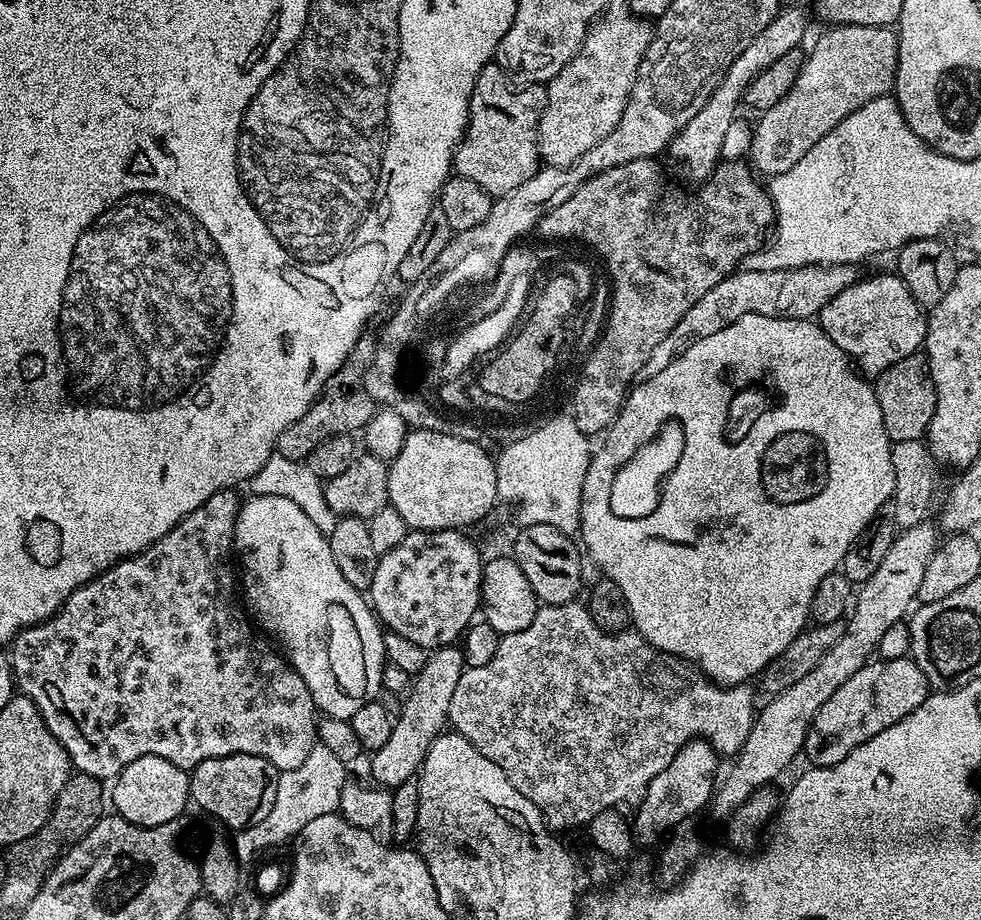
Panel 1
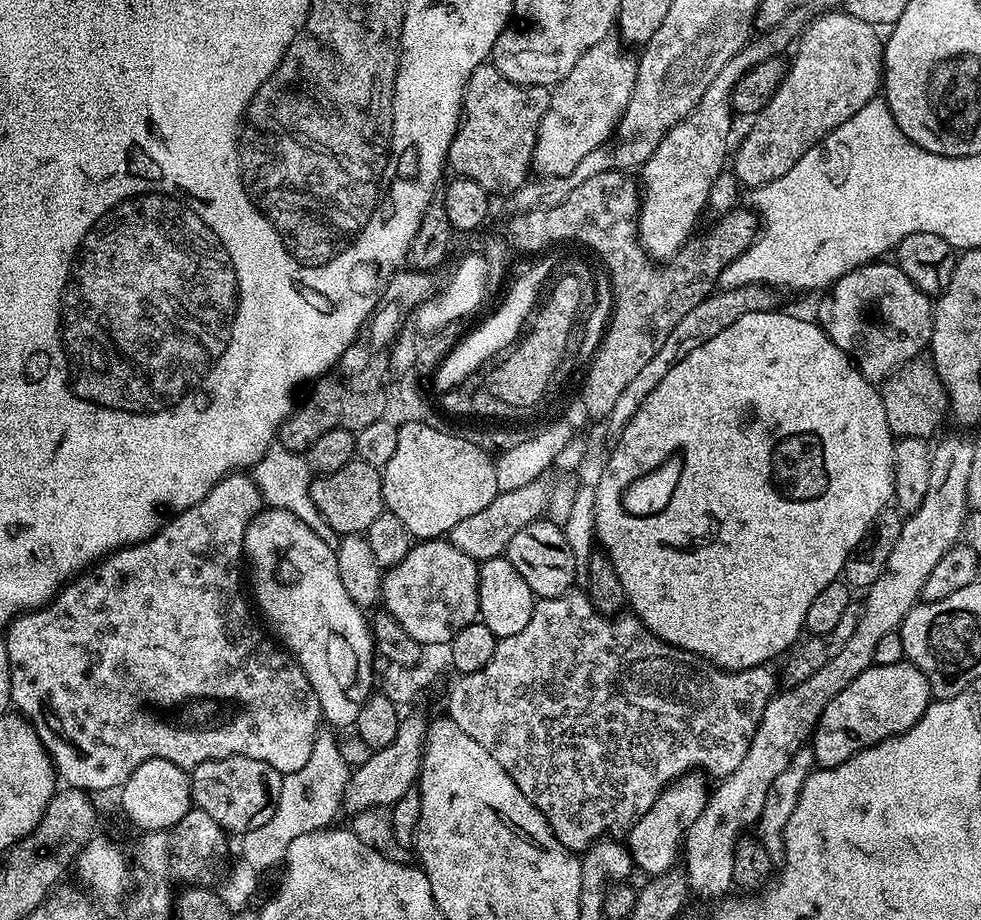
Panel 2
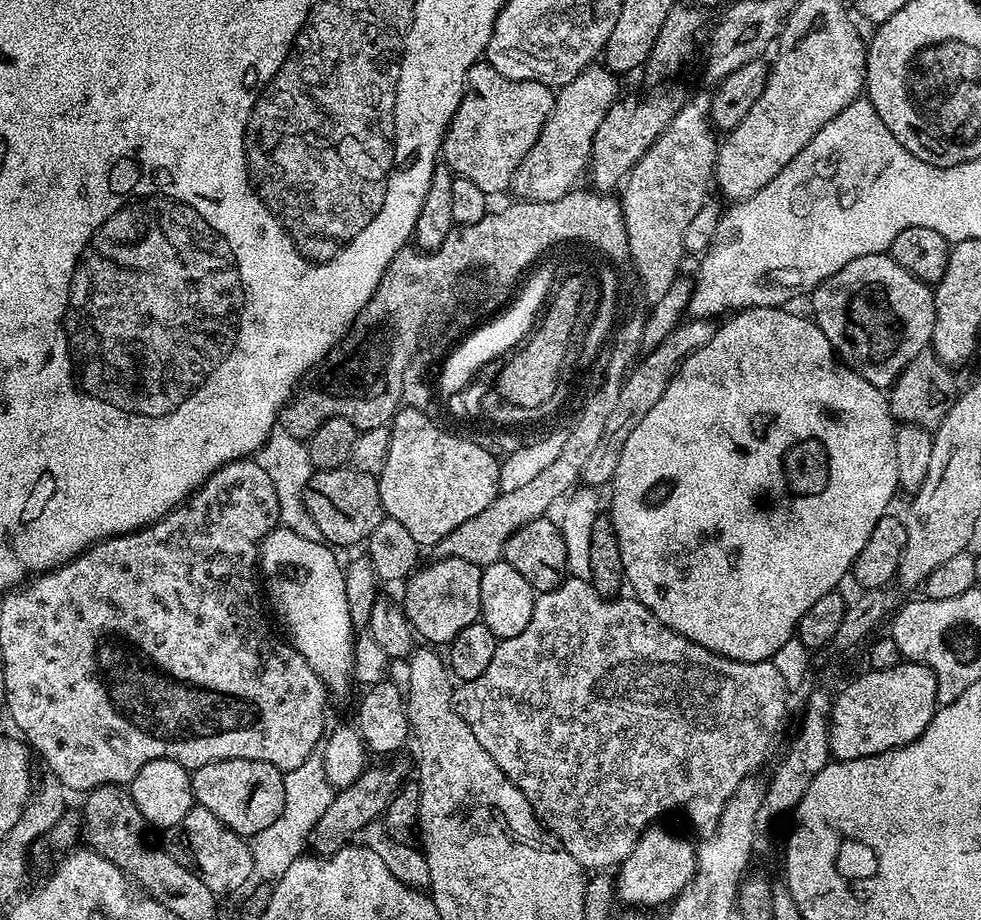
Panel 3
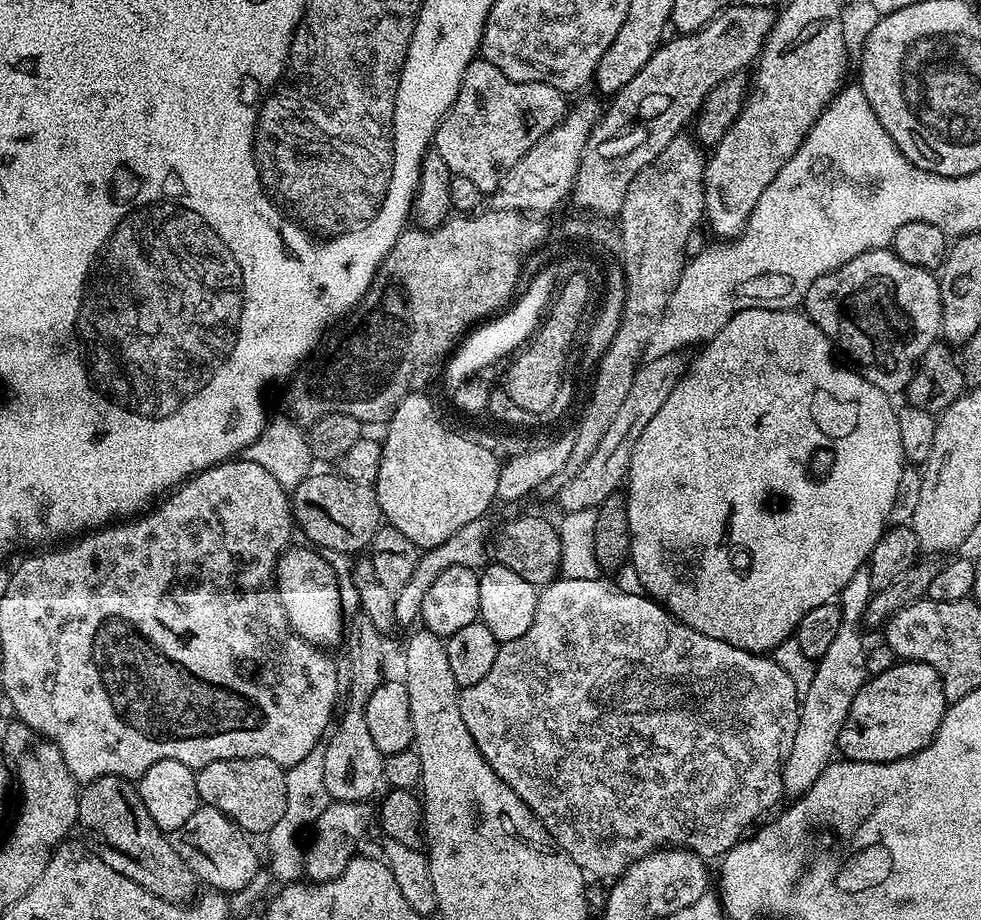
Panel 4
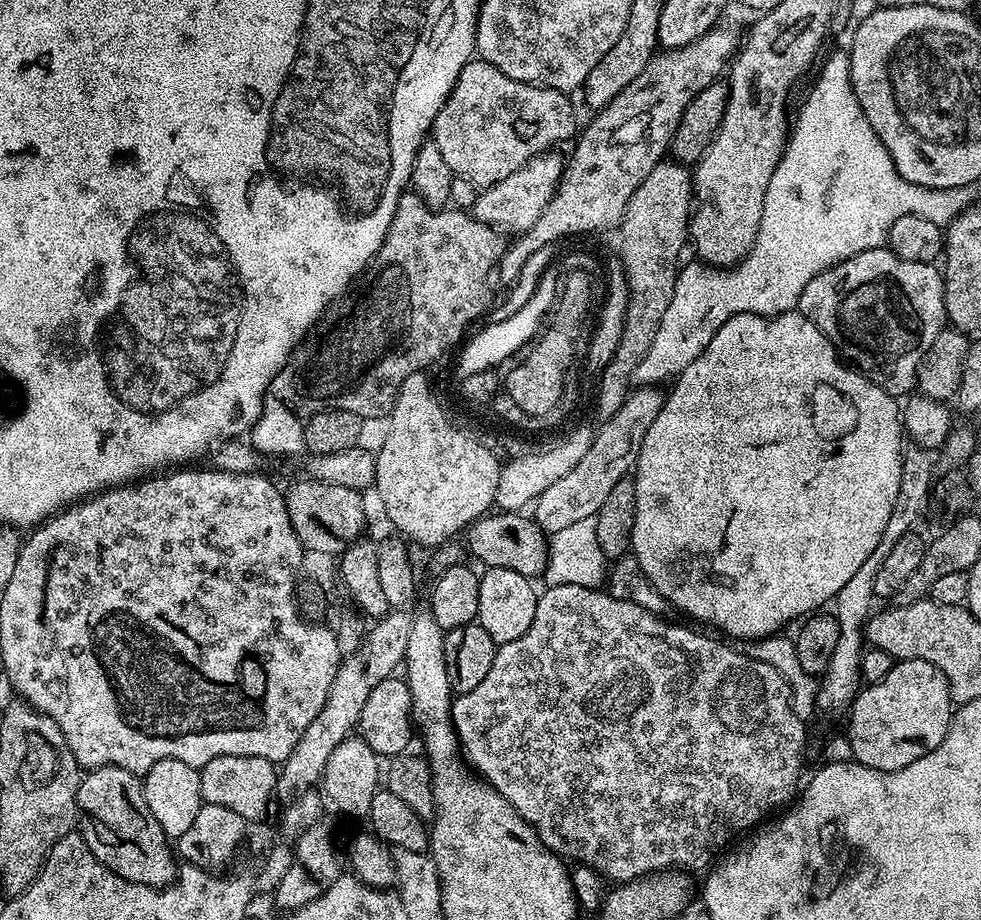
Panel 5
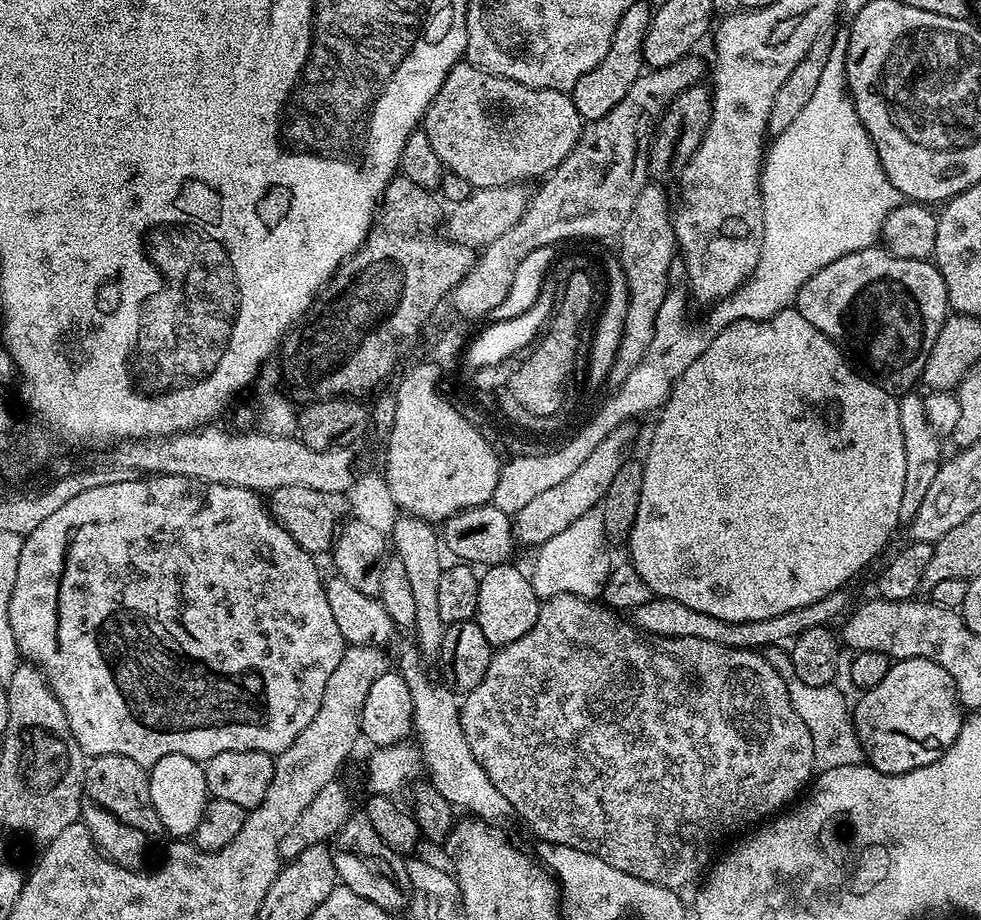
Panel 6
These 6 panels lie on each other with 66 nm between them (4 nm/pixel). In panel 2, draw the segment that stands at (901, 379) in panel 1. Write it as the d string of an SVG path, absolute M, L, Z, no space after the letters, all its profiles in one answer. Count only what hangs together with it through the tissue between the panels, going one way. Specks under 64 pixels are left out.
M931 359L908 360L901 368L896 368L880 388L882 406L886 406L886 422L890 422L893 437L918 438L928 440L940 428L944 416L949 415L948 391L936 373Z

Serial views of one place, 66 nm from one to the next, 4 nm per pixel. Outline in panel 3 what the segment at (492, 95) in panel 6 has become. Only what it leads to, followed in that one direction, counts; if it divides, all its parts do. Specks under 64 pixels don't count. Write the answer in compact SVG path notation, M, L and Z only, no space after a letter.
M478 62L470 66L464 79L464 93L458 102L458 110L448 124L448 131L444 133L443 163L447 164L448 169L456 176L470 178L470 182L474 182L478 190L495 194L503 188L507 189L522 158L530 154L530 146L534 146L538 134L542 134L542 126L555 101L553 89L547 88L542 82L511 80L498 74L498 70L494 70L494 66L490 66L487 62Z

